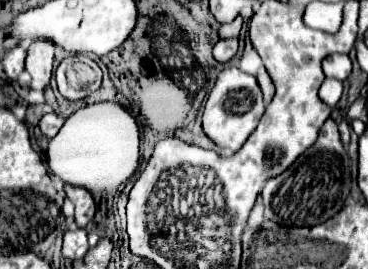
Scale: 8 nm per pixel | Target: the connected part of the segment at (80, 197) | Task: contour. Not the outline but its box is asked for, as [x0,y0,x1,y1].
[65,185,95,227]

